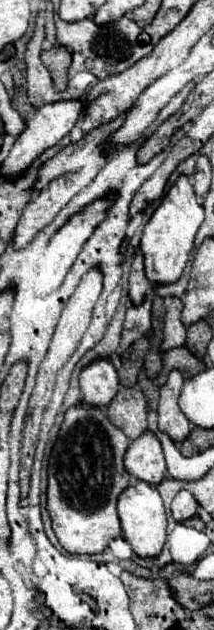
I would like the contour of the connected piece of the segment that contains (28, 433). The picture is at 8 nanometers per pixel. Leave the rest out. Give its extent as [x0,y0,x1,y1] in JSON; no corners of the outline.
[21,268,103,496]

